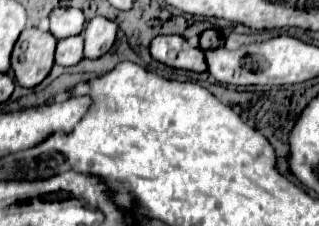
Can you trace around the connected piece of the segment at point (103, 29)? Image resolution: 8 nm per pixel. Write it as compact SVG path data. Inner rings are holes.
M92 18L84 26L84 56L86 58L100 58L106 54L116 38L118 26L106 18Z

